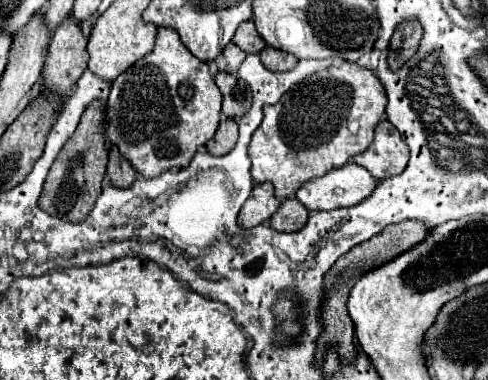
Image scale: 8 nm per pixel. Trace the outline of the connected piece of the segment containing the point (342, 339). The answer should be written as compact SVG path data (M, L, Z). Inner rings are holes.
M410 219L410 221L402 221L398 225L390 225L384 227L382 233L378 233L378 237L372 237L370 241L364 241L362 245L356 245L354 249L350 249L348 253L344 253L330 269L330 273L326 273L326 297L324 297L324 305L322 305L322 321L324 321L324 333L322 333L322 341L330 341L330 343L340 343L340 353L344 361L354 359L356 355L356 347L354 347L354 325L352 319L348 315L346 309L346 301L348 295L354 287L354 283L366 275L368 271L376 269L382 265L382 261L390 261L398 255L402 255L404 251L410 251L412 245L418 245L418 241L426 239L430 227L426 227L422 221Z

